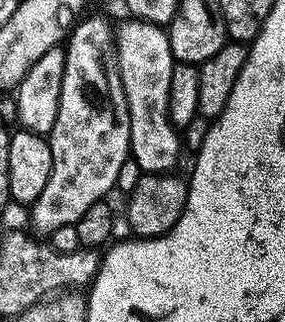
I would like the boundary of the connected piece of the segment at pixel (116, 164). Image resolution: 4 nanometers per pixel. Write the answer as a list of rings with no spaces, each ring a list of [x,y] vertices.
[[[90,17],[76,24],[65,45],[67,62],[65,63],[65,83],[61,87],[61,111],[49,135],[53,151],[53,175],[49,175],[49,184],[45,186],[45,192],[30,210],[36,234],[49,235],[57,231],[57,227],[76,225],[81,215],[89,211],[89,207],[93,207],[99,201],[107,201],[110,193],[116,192],[121,169],[127,161],[132,160],[131,120],[129,103],[125,99],[125,87],[121,83],[119,74],[117,29],[103,17]]]

